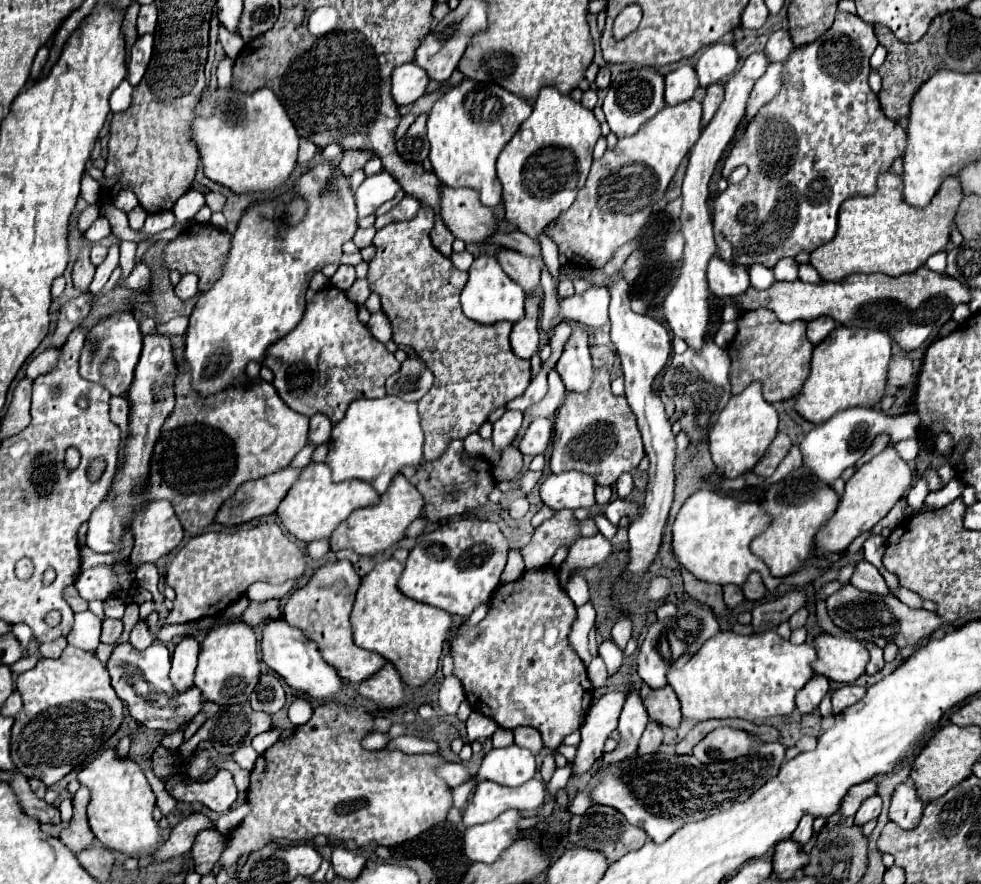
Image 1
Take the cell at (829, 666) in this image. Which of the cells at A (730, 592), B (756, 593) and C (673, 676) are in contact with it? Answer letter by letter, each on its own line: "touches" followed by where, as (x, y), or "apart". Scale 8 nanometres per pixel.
A: apart
B: apart
C: touches (814, 660)

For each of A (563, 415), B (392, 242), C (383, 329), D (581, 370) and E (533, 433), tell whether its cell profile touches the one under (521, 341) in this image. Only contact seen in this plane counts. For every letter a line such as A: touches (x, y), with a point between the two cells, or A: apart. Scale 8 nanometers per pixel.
A: apart
B: touches (511, 347)
C: apart
D: apart
E: apart

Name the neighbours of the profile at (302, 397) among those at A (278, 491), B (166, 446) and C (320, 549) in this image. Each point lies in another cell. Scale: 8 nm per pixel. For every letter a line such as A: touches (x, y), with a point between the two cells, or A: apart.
A: apart
B: touches (287, 404)
C: apart

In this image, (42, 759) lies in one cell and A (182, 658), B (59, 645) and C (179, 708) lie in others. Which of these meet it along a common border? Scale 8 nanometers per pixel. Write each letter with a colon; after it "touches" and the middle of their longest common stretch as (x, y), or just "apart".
A: apart
B: touches (55, 658)
C: touches (115, 690)

